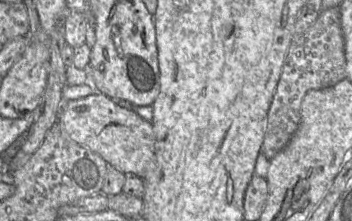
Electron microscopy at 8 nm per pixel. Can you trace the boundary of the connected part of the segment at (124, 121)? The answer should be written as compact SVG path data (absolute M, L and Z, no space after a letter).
M94 92L65 102L58 115L59 127L76 143L100 155L109 166L123 174L143 179L155 160L153 126L136 112L120 107L115 100Z

